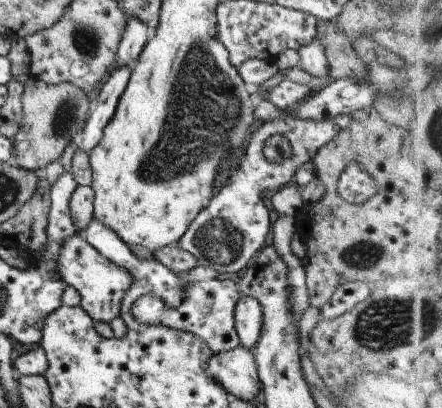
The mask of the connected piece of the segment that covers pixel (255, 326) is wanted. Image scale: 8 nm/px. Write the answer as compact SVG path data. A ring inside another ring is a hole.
M241 296L235 304L235 333L238 344L253 350L258 343L262 326L263 313L260 302L250 296Z

